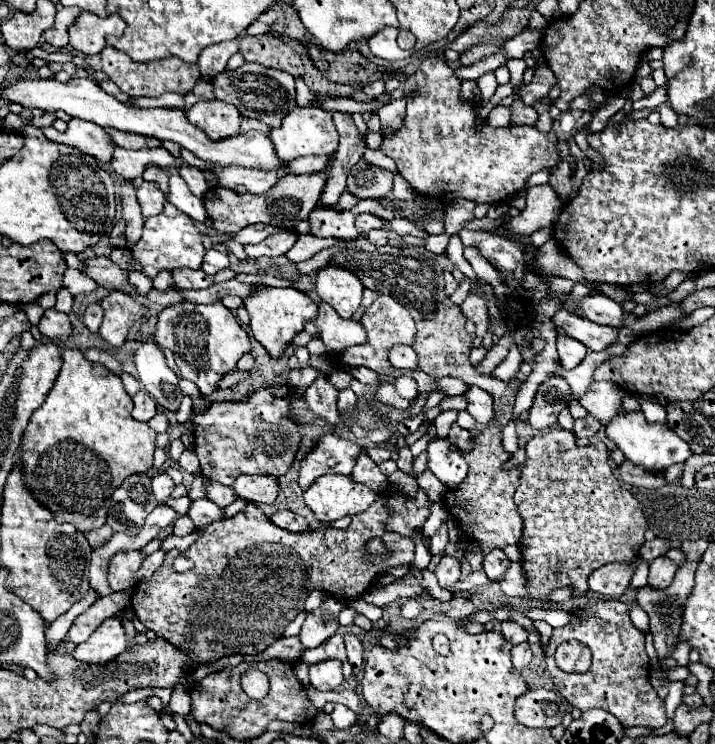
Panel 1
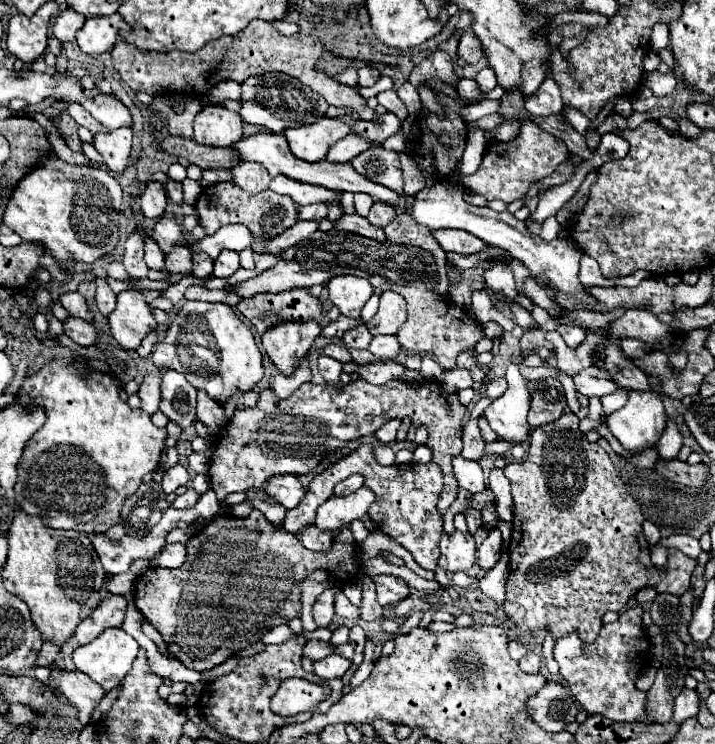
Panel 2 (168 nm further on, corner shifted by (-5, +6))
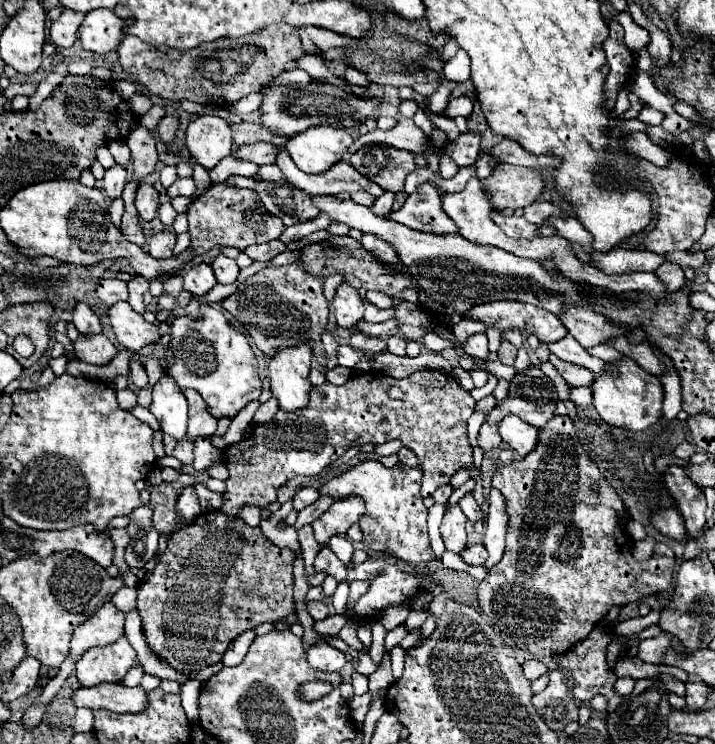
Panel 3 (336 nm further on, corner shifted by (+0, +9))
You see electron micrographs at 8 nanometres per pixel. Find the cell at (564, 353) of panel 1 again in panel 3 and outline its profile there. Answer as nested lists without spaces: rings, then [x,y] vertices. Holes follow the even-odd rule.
[[[488,302],[474,306],[466,312],[468,318],[480,320],[486,326],[496,326],[498,330],[518,328],[520,332],[536,334],[540,342],[558,342],[568,334],[562,322],[550,314],[548,310],[540,310],[538,306],[528,306],[526,302]]]

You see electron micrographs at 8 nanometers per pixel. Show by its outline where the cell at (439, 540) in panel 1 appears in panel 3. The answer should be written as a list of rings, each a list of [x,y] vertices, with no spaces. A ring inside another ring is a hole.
[[[420,370],[400,380],[380,374],[380,372],[364,372],[364,374],[352,374],[344,386],[334,386],[330,382],[314,386],[310,394],[310,402],[308,406],[304,406],[304,410],[296,410],[296,412],[278,410],[278,424],[276,422],[256,424],[250,436],[226,448],[224,464],[230,472],[230,478],[226,480],[226,492],[222,494],[222,500],[224,500],[222,512],[228,516],[238,516],[238,510],[244,504],[266,506],[270,502],[276,502],[276,492],[290,478],[318,476],[326,466],[338,460],[350,446],[368,444],[368,442],[382,444],[394,438],[400,438],[404,446],[408,446],[420,460],[423,470],[422,498],[430,498],[436,488],[448,484],[456,470],[470,468],[472,478],[476,478],[474,496],[476,500],[480,500],[482,476],[480,472],[474,470],[472,446],[466,436],[466,420],[472,416],[474,404],[476,400],[470,396],[470,392],[462,390],[460,384],[450,374],[438,372],[438,370]]]

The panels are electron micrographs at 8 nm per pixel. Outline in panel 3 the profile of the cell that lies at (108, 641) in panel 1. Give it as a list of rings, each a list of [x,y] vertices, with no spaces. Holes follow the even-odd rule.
[[[126,636],[112,642],[112,646],[94,646],[86,650],[76,662],[76,678],[82,686],[100,682],[120,682],[126,670],[136,662],[136,650]]]

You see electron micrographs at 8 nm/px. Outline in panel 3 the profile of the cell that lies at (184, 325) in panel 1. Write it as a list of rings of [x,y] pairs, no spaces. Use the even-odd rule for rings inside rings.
[[[202,304],[200,314],[202,318],[178,316],[172,320],[172,340],[168,348],[174,356],[174,362],[168,366],[168,372],[174,376],[180,388],[198,390],[212,416],[234,418],[250,400],[260,398],[262,386],[258,378],[258,362],[246,336],[228,324],[222,310]]]

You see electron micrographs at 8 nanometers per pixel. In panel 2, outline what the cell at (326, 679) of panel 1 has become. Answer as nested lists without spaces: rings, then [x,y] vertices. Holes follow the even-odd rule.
[[[327,655],[321,661],[315,661],[315,675],[321,679],[333,679],[333,677],[343,677],[347,669],[351,667],[351,661],[341,657],[341,655]]]

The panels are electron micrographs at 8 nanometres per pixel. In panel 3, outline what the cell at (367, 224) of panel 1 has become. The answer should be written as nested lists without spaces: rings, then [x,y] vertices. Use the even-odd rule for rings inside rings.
[[[384,192],[380,198],[376,198],[376,202],[372,204],[372,212],[376,216],[388,216],[392,212],[392,204],[394,204],[394,194],[392,192]]]

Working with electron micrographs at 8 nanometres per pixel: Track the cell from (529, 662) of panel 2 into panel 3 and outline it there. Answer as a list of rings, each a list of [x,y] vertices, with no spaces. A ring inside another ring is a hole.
[[[526,660],[526,662],[522,664],[522,668],[524,668],[524,676],[526,676],[528,680],[536,680],[536,678],[542,676],[544,672],[548,672],[548,668],[546,668],[542,662],[538,662],[538,660]]]

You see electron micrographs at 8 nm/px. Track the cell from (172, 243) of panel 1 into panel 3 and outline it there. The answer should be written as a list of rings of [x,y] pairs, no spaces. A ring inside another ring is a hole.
[[[200,262],[192,268],[188,268],[184,274],[184,288],[188,292],[192,292],[194,296],[206,294],[214,284],[216,284],[214,272],[212,272],[210,264],[206,264],[206,262]]]

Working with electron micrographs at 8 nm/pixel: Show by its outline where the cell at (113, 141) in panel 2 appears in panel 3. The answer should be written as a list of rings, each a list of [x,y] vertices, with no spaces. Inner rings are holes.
[[[114,164],[104,174],[104,192],[110,198],[118,198],[122,194],[122,188],[126,184],[126,170],[120,164]]]

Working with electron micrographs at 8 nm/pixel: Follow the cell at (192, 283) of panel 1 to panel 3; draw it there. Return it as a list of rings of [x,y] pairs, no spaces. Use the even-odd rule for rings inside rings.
[[[160,231],[152,236],[148,244],[148,252],[155,259],[163,260],[172,256],[173,249],[177,241],[177,235],[172,231]]]

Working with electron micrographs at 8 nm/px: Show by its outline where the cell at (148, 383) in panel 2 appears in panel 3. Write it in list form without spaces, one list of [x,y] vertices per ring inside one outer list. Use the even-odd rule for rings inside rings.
[[[130,360],[130,374],[134,380],[140,380],[136,386],[138,388],[146,388],[148,384],[148,376],[144,366],[138,362],[138,360]]]

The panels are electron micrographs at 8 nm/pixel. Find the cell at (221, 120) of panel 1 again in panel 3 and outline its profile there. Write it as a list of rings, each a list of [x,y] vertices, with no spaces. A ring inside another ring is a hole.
[[[198,116],[188,124],[186,146],[190,154],[210,170],[224,156],[232,154],[232,126],[220,116]]]

